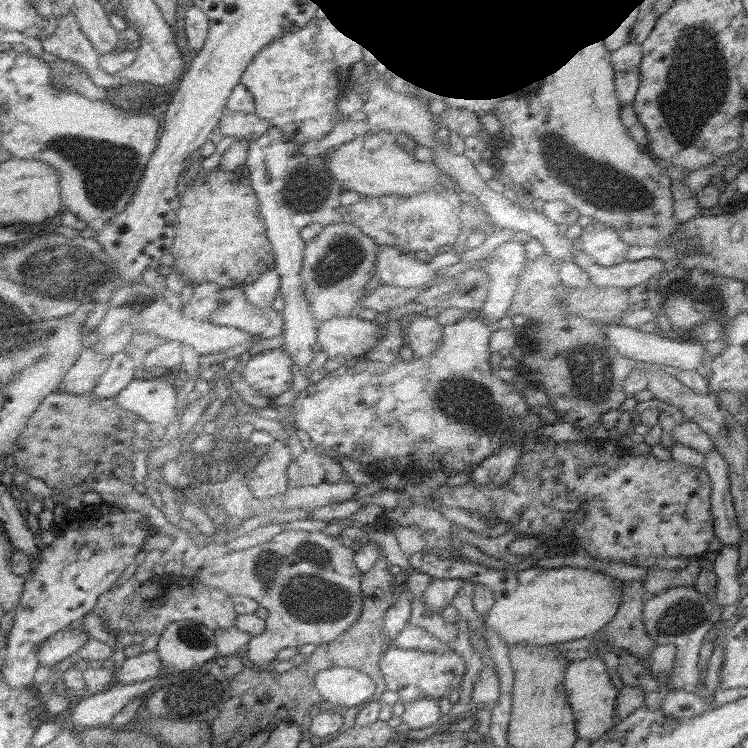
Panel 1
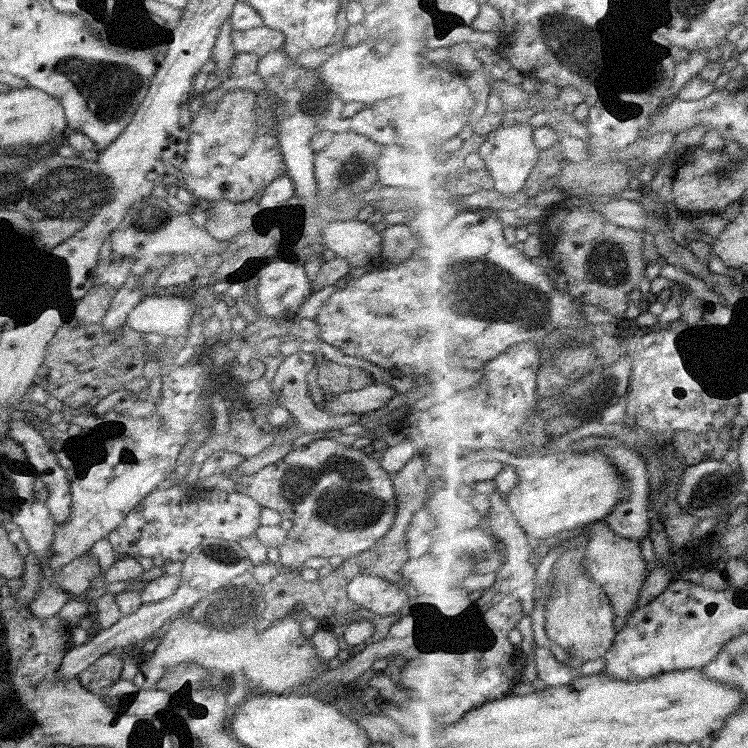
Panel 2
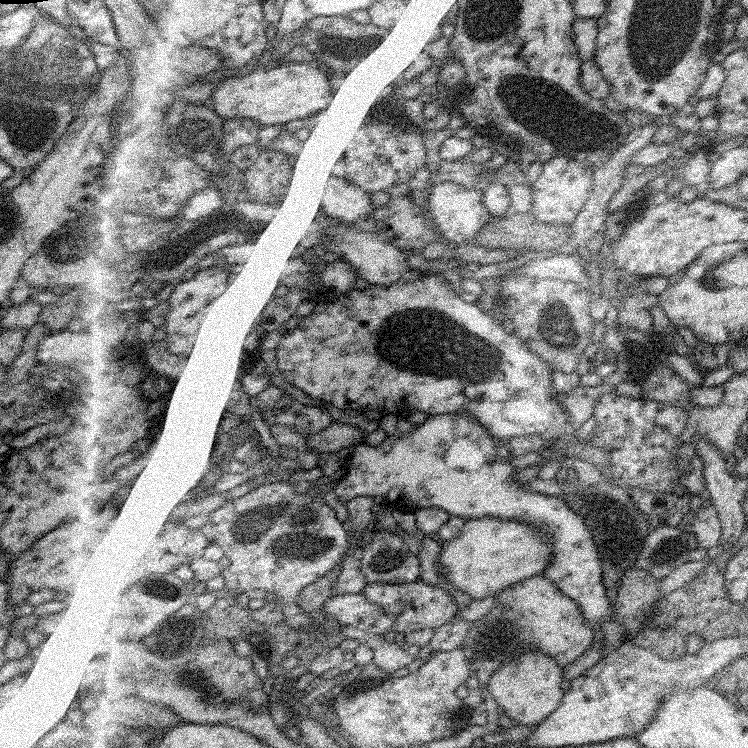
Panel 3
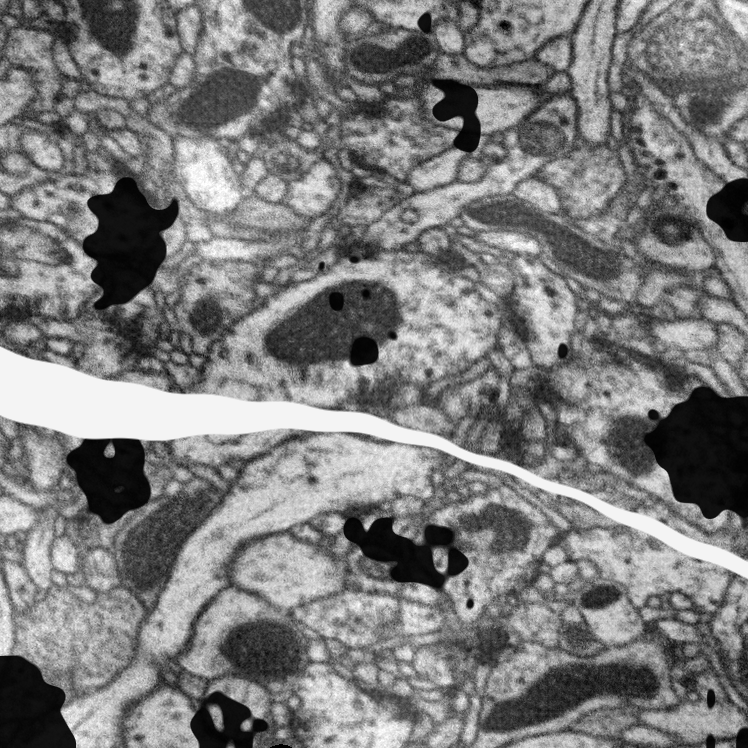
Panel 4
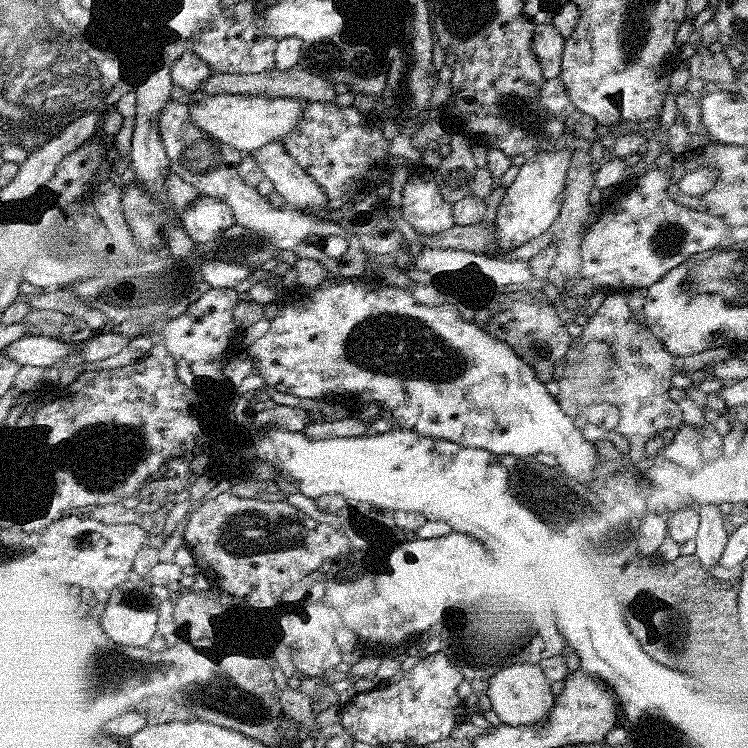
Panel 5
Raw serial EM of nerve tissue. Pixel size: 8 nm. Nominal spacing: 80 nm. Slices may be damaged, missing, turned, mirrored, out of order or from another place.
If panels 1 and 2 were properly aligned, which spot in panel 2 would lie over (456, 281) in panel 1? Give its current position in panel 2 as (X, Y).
(466, 168)

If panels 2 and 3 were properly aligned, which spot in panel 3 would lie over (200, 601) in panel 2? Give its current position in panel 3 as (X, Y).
(141, 633)

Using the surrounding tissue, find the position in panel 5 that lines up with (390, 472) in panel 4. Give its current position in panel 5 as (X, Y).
(346, 472)

